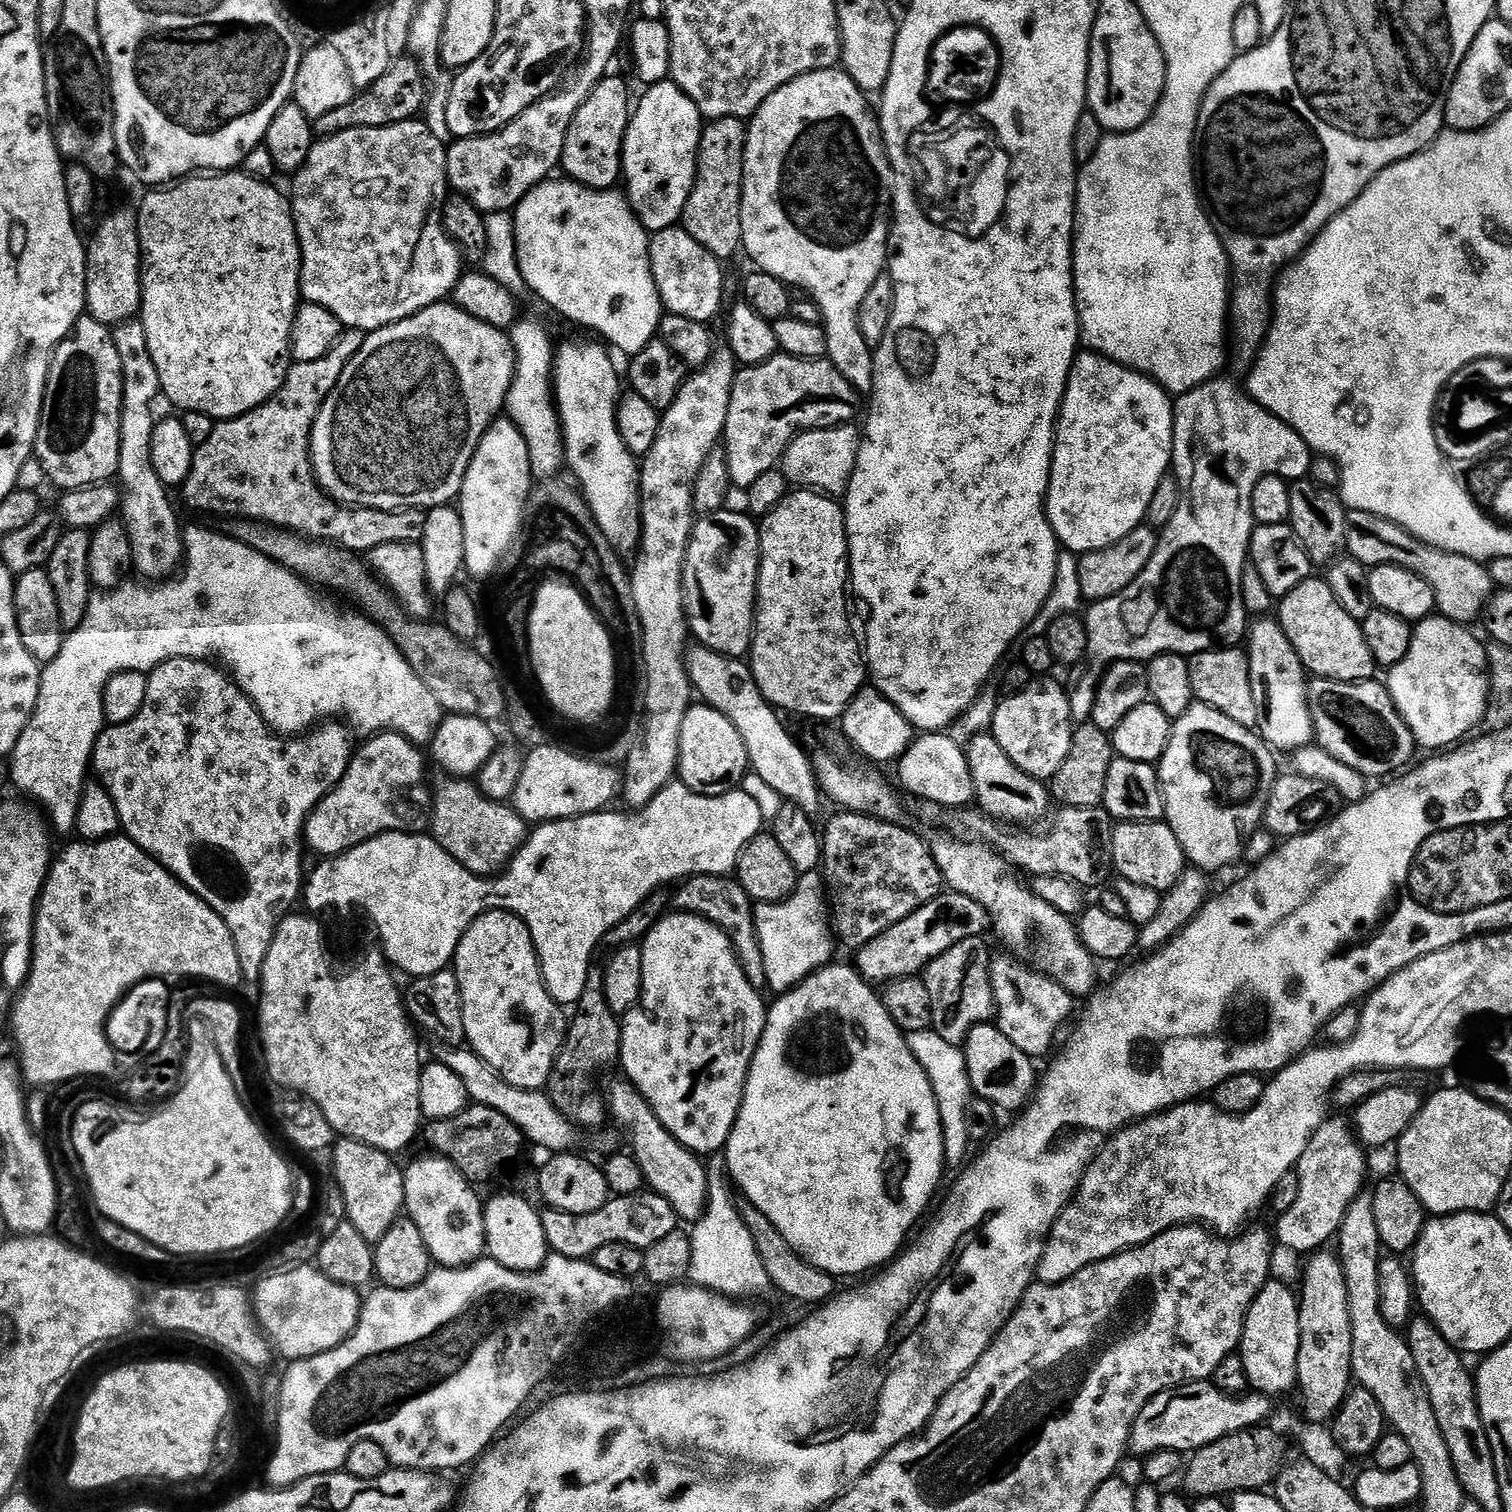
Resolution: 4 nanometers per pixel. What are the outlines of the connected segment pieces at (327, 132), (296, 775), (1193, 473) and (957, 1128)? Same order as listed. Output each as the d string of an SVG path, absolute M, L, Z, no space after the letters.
M403 58L395 61L384 76L363 89L359 94L353 95L350 102L322 114L314 121L314 132L317 137L333 136L342 130L354 130L355 128L377 128L378 126L390 126L403 120L411 120L419 117L420 107L424 104L426 86L408 86L412 76L412 67L417 61L412 58Z
M183 656L167 660L165 664L160 664L153 669L148 676L148 693L142 710L134 719L128 720L125 724L105 727L96 740L90 768L94 776L100 779L97 780L99 787L107 790L118 810L123 835L133 840L143 852L159 860L180 883L186 885L199 900L203 900L222 917L234 938L234 946L240 952L241 961L248 962L248 960L256 959L256 962L263 962L272 945L273 933L270 931L270 925L279 924L295 909L292 907L295 906L296 900L298 904L302 889L306 884L304 825L307 824L308 817L316 807L332 793L333 788L346 774L354 755L354 744L352 748L351 740L353 737L349 729L340 722L321 723L315 730L309 731L306 738L285 738L279 734L273 734L260 711L256 709L256 705L241 690L239 683L223 667L215 668L212 664L215 663L204 658L191 660Z
M1213 378L1208 381L1207 384L1199 384L1194 390L1190 390L1189 392L1183 393L1175 401L1174 404L1174 415L1172 417L1172 468L1174 469L1174 479L1183 495L1186 497L1181 499L1180 505L1178 506L1178 510L1174 510L1174 518L1170 518L1170 522L1164 529L1159 533L1156 549L1154 550L1154 558L1150 558L1150 562L1146 562L1146 570L1142 570L1142 574L1138 574L1138 578L1134 578L1134 582L1130 586L1126 586L1126 590L1122 590L1118 594L1114 594L1110 598L1106 598L1105 600L1097 600L1095 603L1091 605L1092 608L1088 612L1088 616L1086 615L1086 623L1088 627L1088 653L1089 657L1094 658L1096 660L1101 660L1102 663L1108 664L1107 666L1115 665L1117 662L1124 662L1120 660L1141 660L1141 662L1147 662L1152 659L1154 656L1161 656L1163 652L1179 652L1181 654L1195 654L1198 652L1206 652L1209 648L1213 647L1214 640L1212 640L1212 632L1217 636L1217 641L1224 642L1224 640L1228 636L1228 632L1232 632L1235 628L1244 628L1247 629L1250 624L1250 615L1246 606L1243 604L1243 596L1242 596L1242 572L1243 566L1250 560L1250 553L1248 547L1250 546L1250 542L1252 541L1252 530L1254 527L1254 521L1252 519L1252 499L1254 498L1254 486L1258 486L1258 482L1262 482L1262 478L1266 478L1267 476L1280 476L1284 480L1289 482L1295 482L1298 480L1305 479L1309 475L1308 472L1312 468L1312 459L1314 459L1314 453L1311 448L1309 448L1306 441L1304 441L1301 436L1292 429L1291 424L1287 424L1286 422L1282 422L1273 412L1267 412L1267 410L1261 405L1256 403L1255 400L1252 399L1251 396L1248 395L1247 391L1243 387L1240 388L1235 384L1232 380L1220 380L1221 378Z
M939 1031L907 1033L906 1039L914 1058L918 1058L918 1066L926 1070L926 1078L930 1078L930 1086L934 1090L934 1098L938 1102L940 1121L944 1127L944 1151L952 1154L960 1148L960 1132L966 1129L968 1102L973 1099L972 1083L968 1077L968 1067L963 1047L946 1042Z

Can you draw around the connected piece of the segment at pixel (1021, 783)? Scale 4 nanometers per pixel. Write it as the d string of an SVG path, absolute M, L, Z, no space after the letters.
M976 734L969 740L972 741L966 744L966 751L972 775L974 800L979 811L996 822L1009 820L1007 823L1012 826L1032 826L1043 821L1050 812L1050 792L1045 781L1037 780L1035 776L1023 772L990 734Z

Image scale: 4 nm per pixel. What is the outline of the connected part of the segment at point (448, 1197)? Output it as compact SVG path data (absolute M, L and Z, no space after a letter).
M433 1155L433 1160L416 1160L409 1168L403 1169L404 1174L404 1207L407 1219L418 1226L418 1234L422 1234L422 1242L426 1246L428 1255L442 1268L466 1268L475 1264L485 1255L484 1243L484 1206L485 1201L480 1200L477 1189L471 1180L458 1170L443 1156Z

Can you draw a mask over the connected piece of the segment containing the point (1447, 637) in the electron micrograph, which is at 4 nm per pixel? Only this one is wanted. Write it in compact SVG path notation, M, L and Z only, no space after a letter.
M1433 614L1426 617L1413 627L1410 650L1406 650L1406 658L1402 658L1402 662L1398 662L1393 668L1387 669L1388 693L1402 714L1406 726L1410 726L1421 749L1448 750L1459 745L1469 735L1467 732L1481 723L1488 708L1488 652L1480 645L1479 638L1468 628L1471 627L1449 620L1447 616Z

